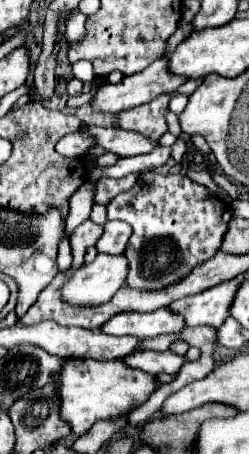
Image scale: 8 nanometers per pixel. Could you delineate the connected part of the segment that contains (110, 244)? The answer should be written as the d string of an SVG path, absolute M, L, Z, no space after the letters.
M108 221L104 225L104 233L96 243L96 249L100 253L110 253L110 255L120 255L124 253L128 239L130 239L130 225L124 221Z

